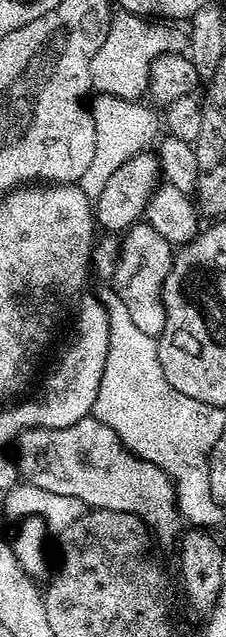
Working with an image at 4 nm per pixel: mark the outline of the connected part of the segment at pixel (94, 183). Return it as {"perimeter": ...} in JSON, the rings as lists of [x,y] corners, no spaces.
{"perimeter":[[[97,94],[91,100],[90,110],[96,134],[94,158],[91,159],[90,165],[86,165],[86,173],[82,173],[78,184],[87,193],[89,199],[95,201],[99,197],[102,193],[102,185],[106,185],[106,181],[112,176],[114,169],[118,169],[118,165],[122,165],[131,155],[136,155],[139,151],[149,150],[148,142],[152,138],[155,140],[161,134],[161,116],[155,115],[151,111],[153,108],[147,102],[145,103],[135,99],[101,94]]]}

